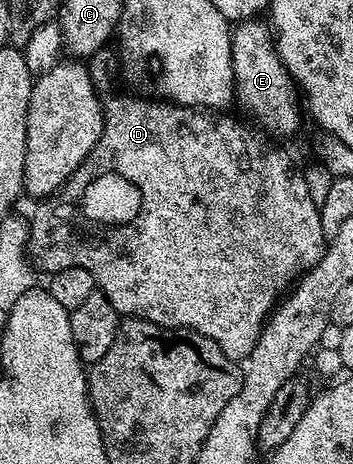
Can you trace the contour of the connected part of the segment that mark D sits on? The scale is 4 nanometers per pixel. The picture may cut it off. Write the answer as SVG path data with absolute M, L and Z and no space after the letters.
M111 90L102 91L101 101L103 131L97 144L60 190L34 203L35 215L30 215L27 236L27 253L32 263L40 271L47 270L48 275L65 268L85 268L85 272L93 276L98 293L107 297L120 316L144 318L147 322L176 330L195 330L214 340L221 352L225 352L225 356L229 356L236 364L242 363L249 352L253 352L265 319L280 297L279 290L286 291L293 280L318 266L321 256L325 256L327 251L329 239L321 228L320 203L316 195L315 198L311 195L306 176L295 167L294 160L285 151L263 150L262 140L245 123L230 118L227 112L181 106L170 100L154 102L151 98L134 98L131 94L114 94Z

